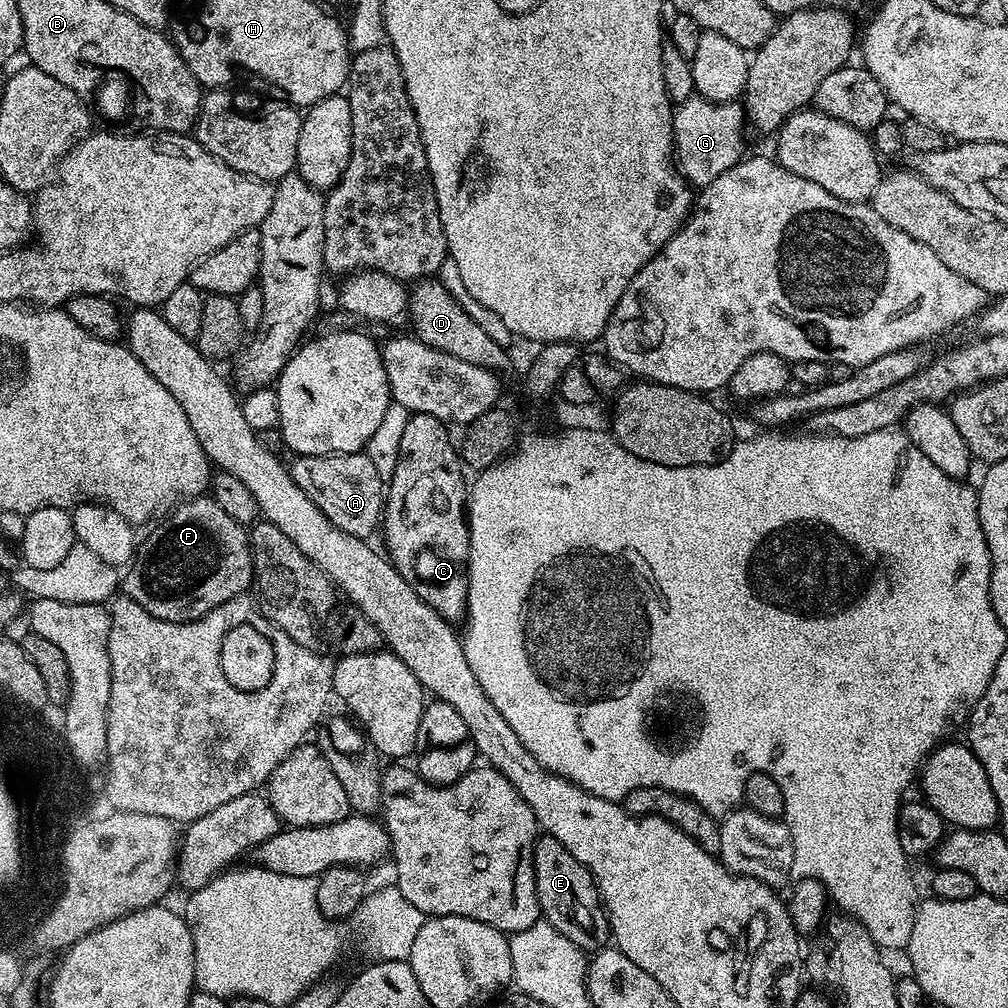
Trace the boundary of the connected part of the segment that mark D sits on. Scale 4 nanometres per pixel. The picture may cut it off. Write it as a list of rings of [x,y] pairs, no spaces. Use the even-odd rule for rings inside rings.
[[[438,278],[417,280],[411,285],[406,312],[409,317],[412,315],[411,331],[426,346],[454,354],[454,358],[462,358],[462,362],[470,362],[473,366],[493,370],[507,366],[505,345],[490,338],[490,334],[486,334],[485,325],[476,321],[472,317],[473,313],[463,308],[459,299],[450,294],[450,290],[446,290],[446,286]]]

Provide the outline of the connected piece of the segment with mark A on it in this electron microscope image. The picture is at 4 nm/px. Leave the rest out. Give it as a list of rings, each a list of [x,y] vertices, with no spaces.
[[[363,451],[335,452],[332,456],[296,456],[293,461],[290,464],[290,471],[294,482],[310,497],[314,506],[318,506],[318,510],[322,510],[322,514],[326,514],[326,518],[334,522],[334,526],[338,526],[346,534],[361,538],[371,537],[371,532],[381,527],[386,482],[378,474],[374,462],[370,462],[370,458]]]

